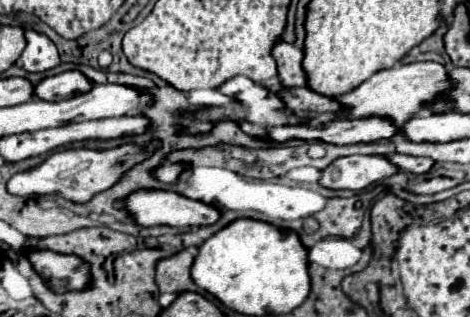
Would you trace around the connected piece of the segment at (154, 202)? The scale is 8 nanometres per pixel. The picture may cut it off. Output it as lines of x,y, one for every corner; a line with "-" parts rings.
139,189
139,193
131,193
131,197
123,199
123,207
139,227
155,227
155,225
201,227
201,225
213,225
219,219
219,211
213,205
187,199
167,189

